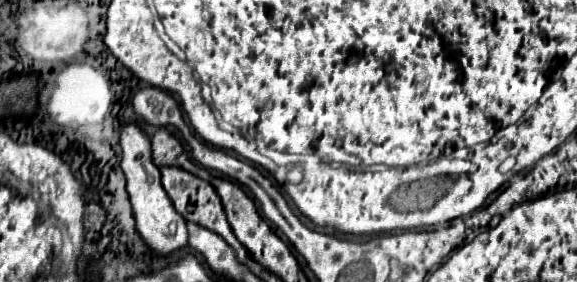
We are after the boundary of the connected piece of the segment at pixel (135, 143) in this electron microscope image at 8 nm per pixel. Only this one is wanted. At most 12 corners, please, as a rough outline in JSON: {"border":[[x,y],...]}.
{"border":[[121,130],[121,170],[137,232],[163,256],[187,246],[161,186],[151,138]]}

